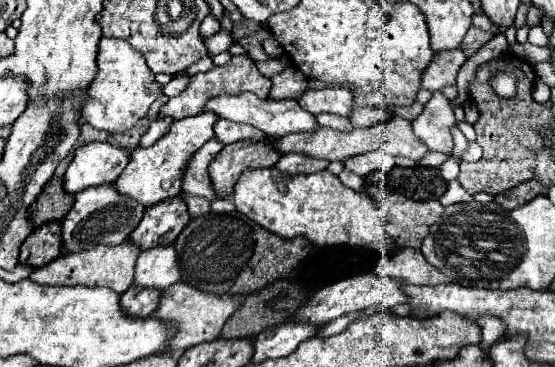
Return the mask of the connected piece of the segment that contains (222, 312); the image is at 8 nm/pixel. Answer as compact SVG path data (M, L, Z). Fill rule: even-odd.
M176 282L168 290L162 292L156 316L162 318L162 320L168 320L168 322L176 324L178 332L176 332L176 338L172 340L170 346L176 348L176 350L186 350L186 348L192 348L196 344L210 342L210 340L218 338L224 322L240 308L240 302L242 302L240 296L232 296L232 294L216 296L212 292L198 290L198 288L190 286L190 284ZM164 294L166 294L166 298L164 298Z

